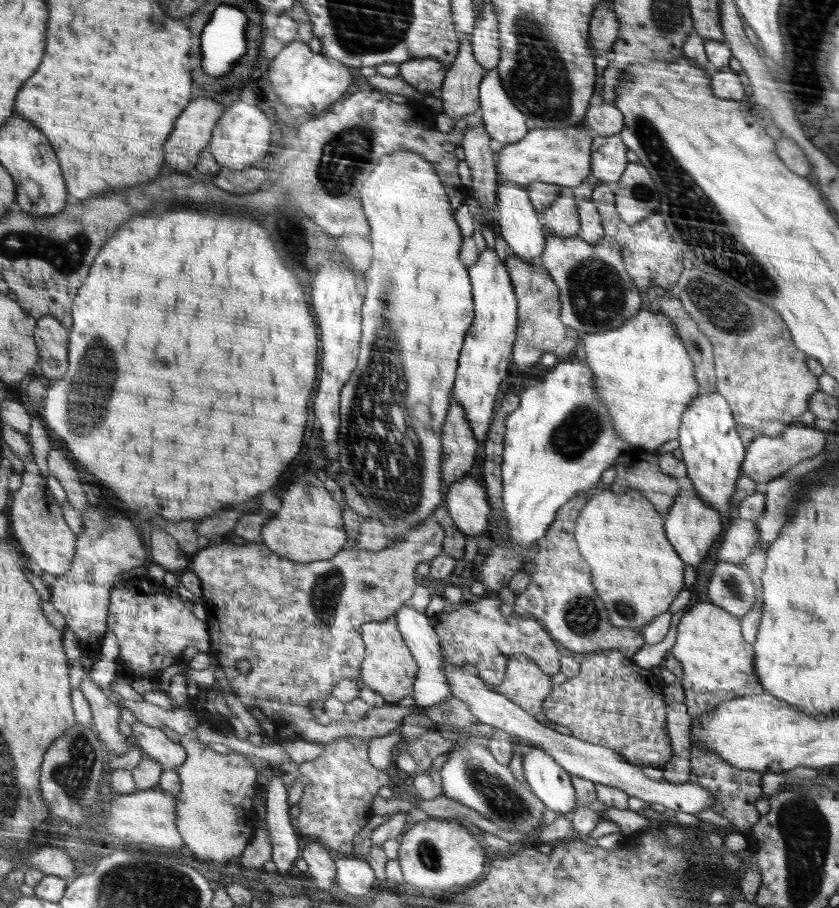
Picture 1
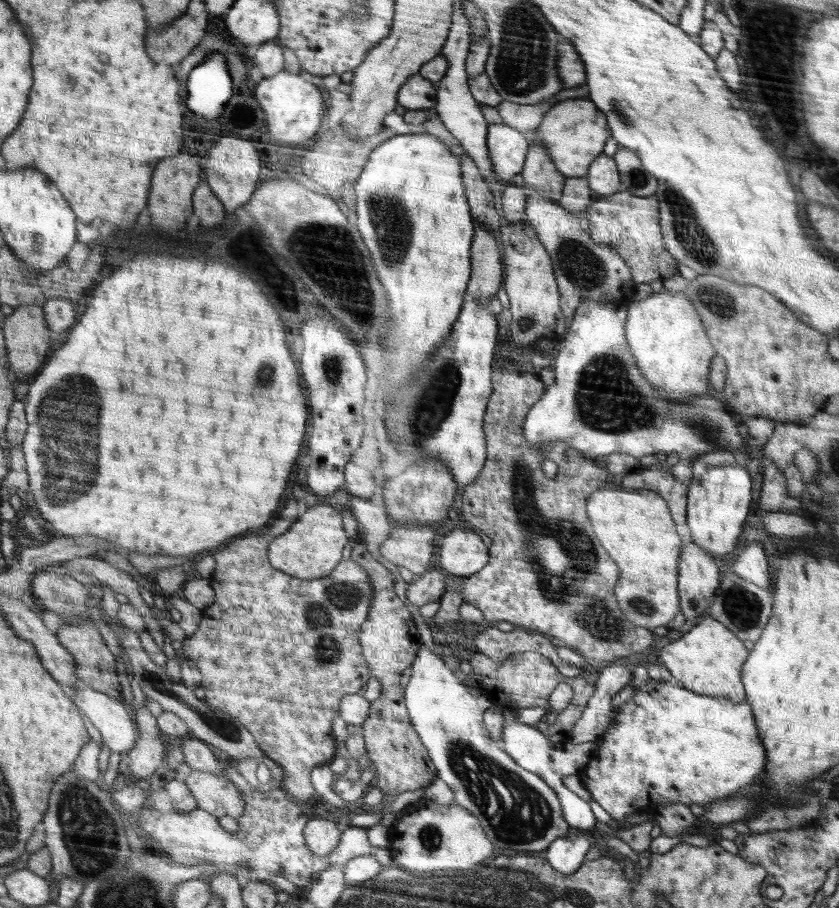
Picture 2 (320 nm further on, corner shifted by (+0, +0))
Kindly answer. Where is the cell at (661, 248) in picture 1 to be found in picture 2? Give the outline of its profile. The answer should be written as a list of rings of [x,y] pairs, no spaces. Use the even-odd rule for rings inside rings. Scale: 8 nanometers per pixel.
[[[618,190],[612,196],[596,197],[588,206],[590,232],[596,243],[612,247],[616,255],[631,268],[635,283],[664,281],[679,273],[678,261],[670,254],[663,242],[662,217],[659,214],[659,199],[640,197],[631,192]]]

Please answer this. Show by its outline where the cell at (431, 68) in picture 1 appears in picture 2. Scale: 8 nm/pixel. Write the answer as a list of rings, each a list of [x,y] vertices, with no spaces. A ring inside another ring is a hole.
[[[419,73],[413,74],[399,90],[398,104],[406,110],[430,109],[436,101],[436,85]]]

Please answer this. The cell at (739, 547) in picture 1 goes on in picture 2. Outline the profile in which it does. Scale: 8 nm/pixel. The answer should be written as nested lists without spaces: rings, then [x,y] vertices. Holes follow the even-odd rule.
[[[748,544],[744,547],[738,559],[730,569],[740,578],[749,580],[760,588],[771,589],[770,570],[768,570],[768,559],[760,544]]]

